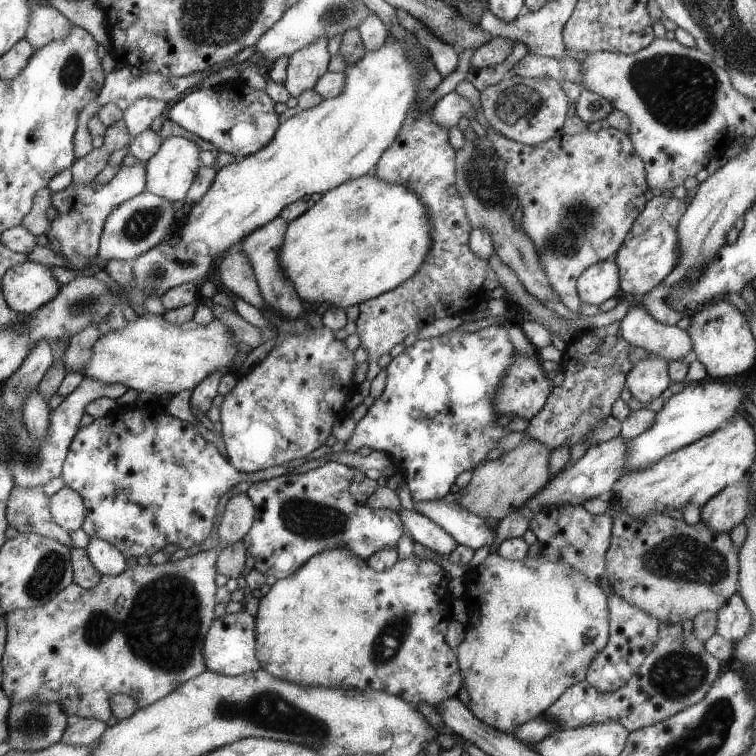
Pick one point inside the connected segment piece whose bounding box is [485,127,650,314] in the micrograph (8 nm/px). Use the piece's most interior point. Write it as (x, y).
(581, 194)

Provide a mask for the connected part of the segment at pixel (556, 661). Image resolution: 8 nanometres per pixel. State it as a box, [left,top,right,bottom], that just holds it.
[456,553,610,734]

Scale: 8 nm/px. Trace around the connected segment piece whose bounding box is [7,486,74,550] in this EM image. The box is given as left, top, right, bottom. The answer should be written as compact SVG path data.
M18 486L8 506L8 522L19 533L36 533L55 539L74 550L71 533L60 527L49 517L50 497L44 492L45 486L26 488Z

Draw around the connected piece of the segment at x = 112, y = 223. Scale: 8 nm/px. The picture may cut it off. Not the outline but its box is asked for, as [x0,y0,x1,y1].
[97,189,181,262]

